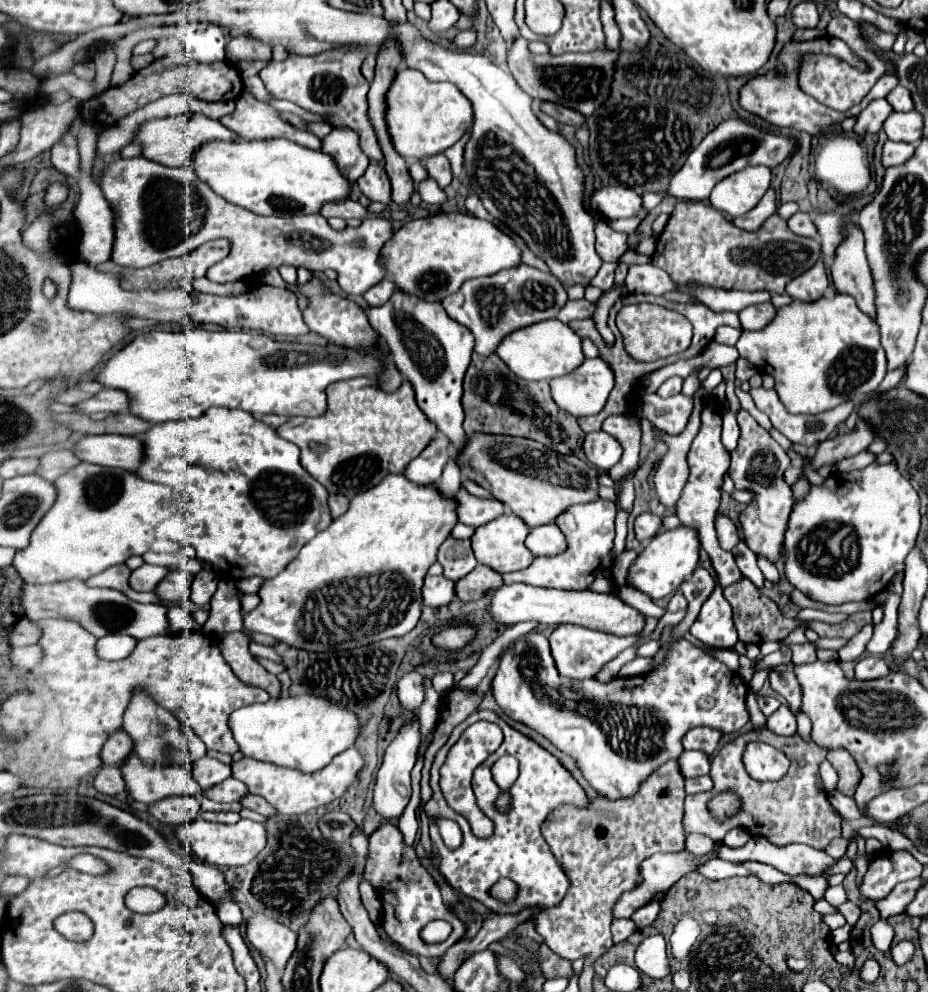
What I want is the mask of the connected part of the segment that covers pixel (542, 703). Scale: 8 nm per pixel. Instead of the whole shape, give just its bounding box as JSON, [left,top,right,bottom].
[492,633,750,799]

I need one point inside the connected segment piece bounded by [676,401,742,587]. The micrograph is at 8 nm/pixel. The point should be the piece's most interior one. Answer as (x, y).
(708, 460)

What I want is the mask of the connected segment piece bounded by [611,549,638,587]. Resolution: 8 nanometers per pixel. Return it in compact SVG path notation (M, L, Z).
M625 549L613 562L611 573L617 586L627 585L627 574L630 566L637 558L638 554L633 550Z

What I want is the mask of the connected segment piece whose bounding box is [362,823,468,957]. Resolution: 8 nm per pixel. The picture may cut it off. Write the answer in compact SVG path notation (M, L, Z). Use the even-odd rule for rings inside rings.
M384 823L378 829L374 829L368 837L368 855L364 857L364 881L368 881L382 897L382 927L384 933L404 947L404 951L418 955L418 957L440 957L456 939L462 939L468 931L466 923L460 921L456 915L450 913L450 909L442 901L439 886L434 877L426 871L426 867L416 857L416 851L404 843L404 837L396 825ZM434 919L444 919L452 923L452 935L450 941L438 943L438 945L426 945L420 939L420 929Z

